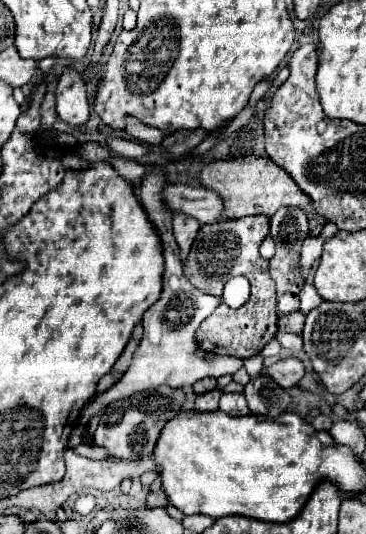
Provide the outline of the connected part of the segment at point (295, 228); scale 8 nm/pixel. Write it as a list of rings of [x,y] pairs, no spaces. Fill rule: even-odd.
[[[285,207],[285,209],[279,209],[271,217],[271,237],[277,243],[275,245],[277,253],[269,259],[269,273],[271,273],[271,279],[277,285],[277,313],[279,313],[279,317],[285,317],[285,315],[291,315],[291,313],[299,311],[299,291],[305,285],[305,281],[301,281],[299,253],[301,253],[301,243],[307,235],[309,235],[307,215],[305,215],[303,209]]]

